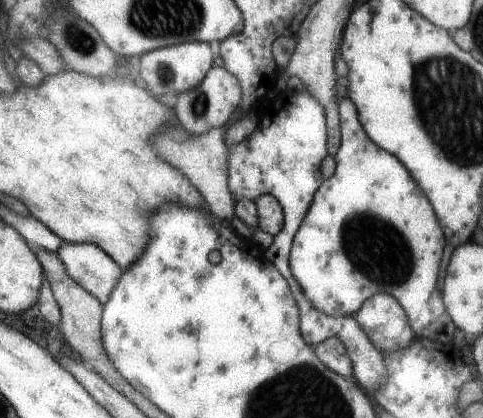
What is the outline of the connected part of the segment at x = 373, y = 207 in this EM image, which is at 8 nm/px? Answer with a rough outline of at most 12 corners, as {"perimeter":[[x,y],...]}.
{"perimeter":[[342,98],[341,146],[290,270],[326,316],[393,296],[453,345],[446,233]]}

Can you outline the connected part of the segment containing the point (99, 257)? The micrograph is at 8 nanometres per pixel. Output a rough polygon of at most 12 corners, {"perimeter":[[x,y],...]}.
{"perimeter":[[98,244],[57,252],[73,276],[104,304],[122,265]]}

